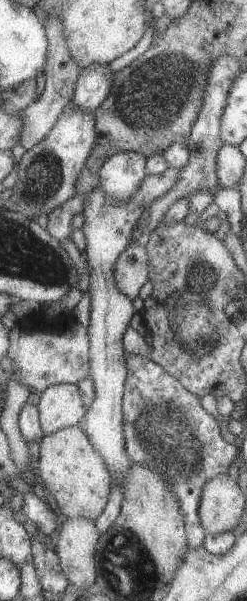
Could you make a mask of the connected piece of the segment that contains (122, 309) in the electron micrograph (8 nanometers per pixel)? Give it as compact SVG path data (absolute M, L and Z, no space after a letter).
M167 168L160 174L145 174L136 190L126 200L116 200L105 195L101 188L95 188L84 197L80 211L84 222L80 231L85 238L82 252L89 267L88 293L90 295L90 320L88 323L88 349L91 381L94 385L94 398L85 411L86 422L83 431L94 450L102 457L111 476L118 477L118 484L124 484L124 475L130 459L124 450L122 433L122 395L127 375L126 353L122 346L125 328L135 312L131 300L125 297L115 285L113 268L119 254L131 243L132 232L136 232L145 205L160 198L178 178L177 168Z

